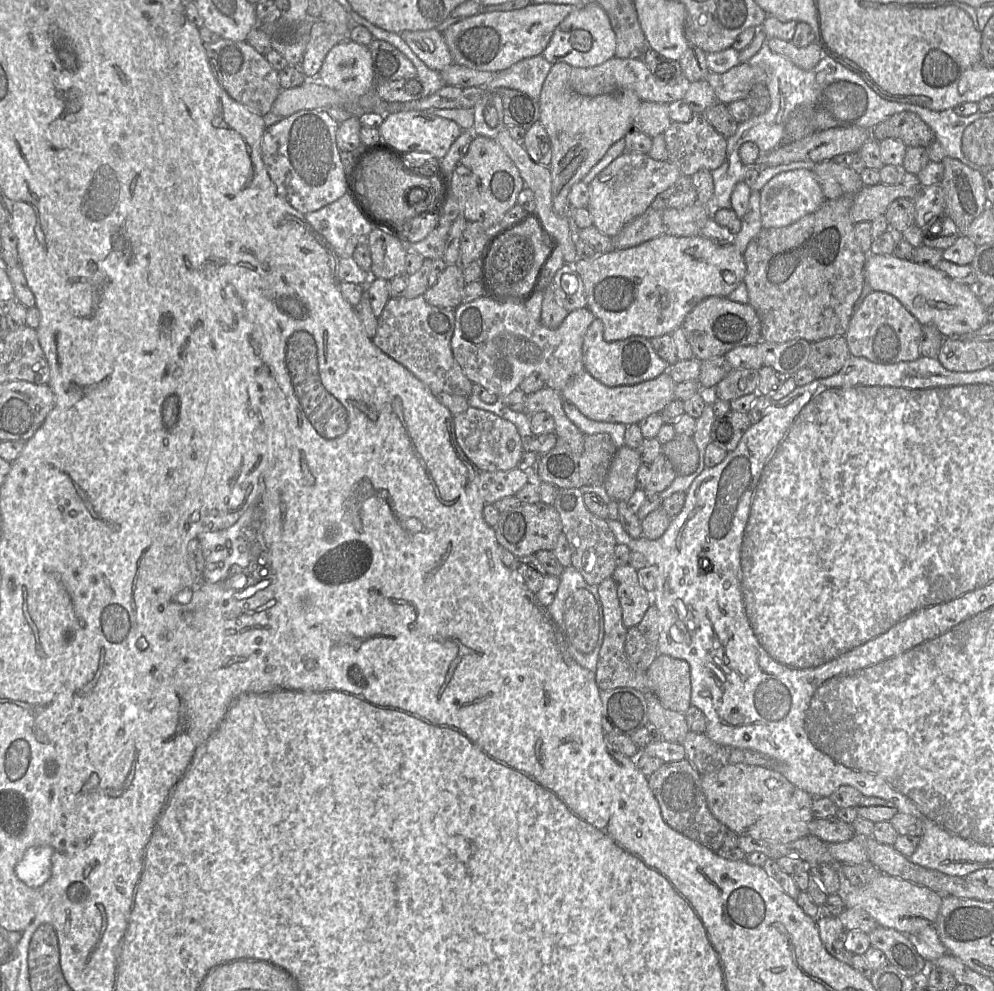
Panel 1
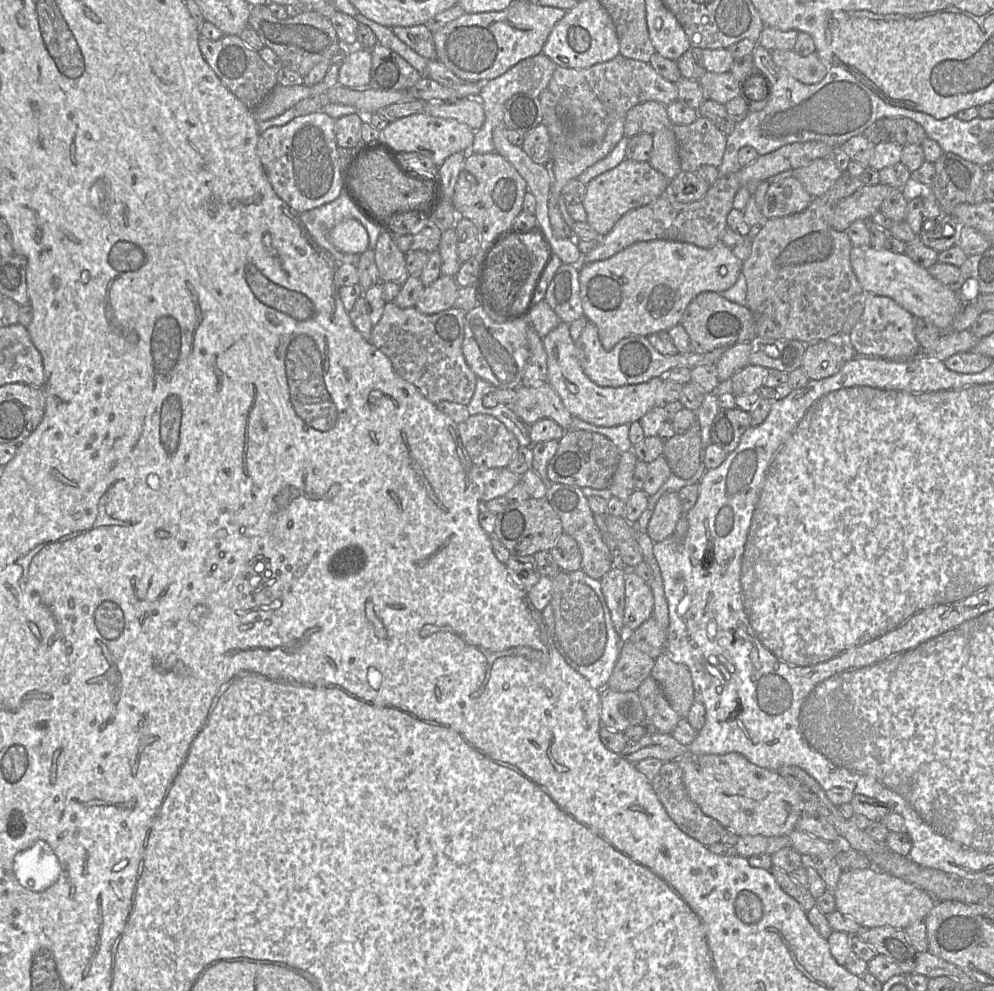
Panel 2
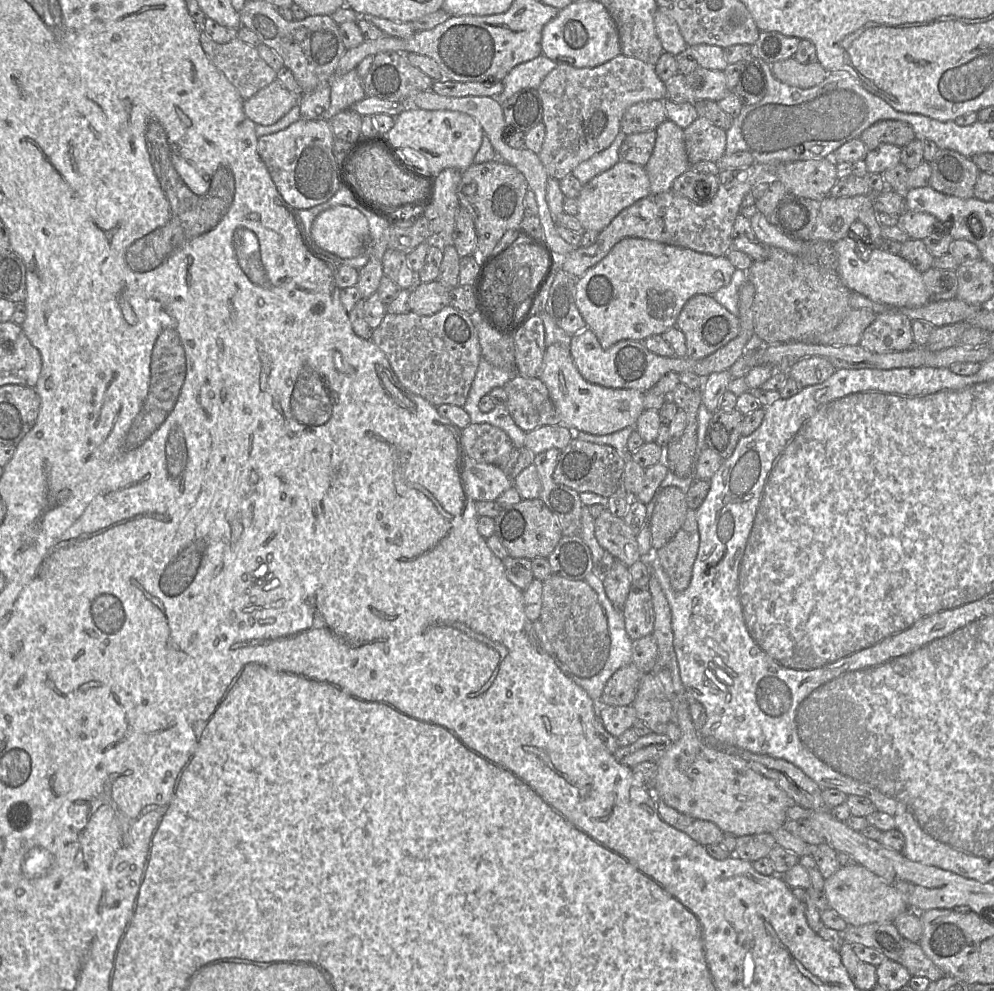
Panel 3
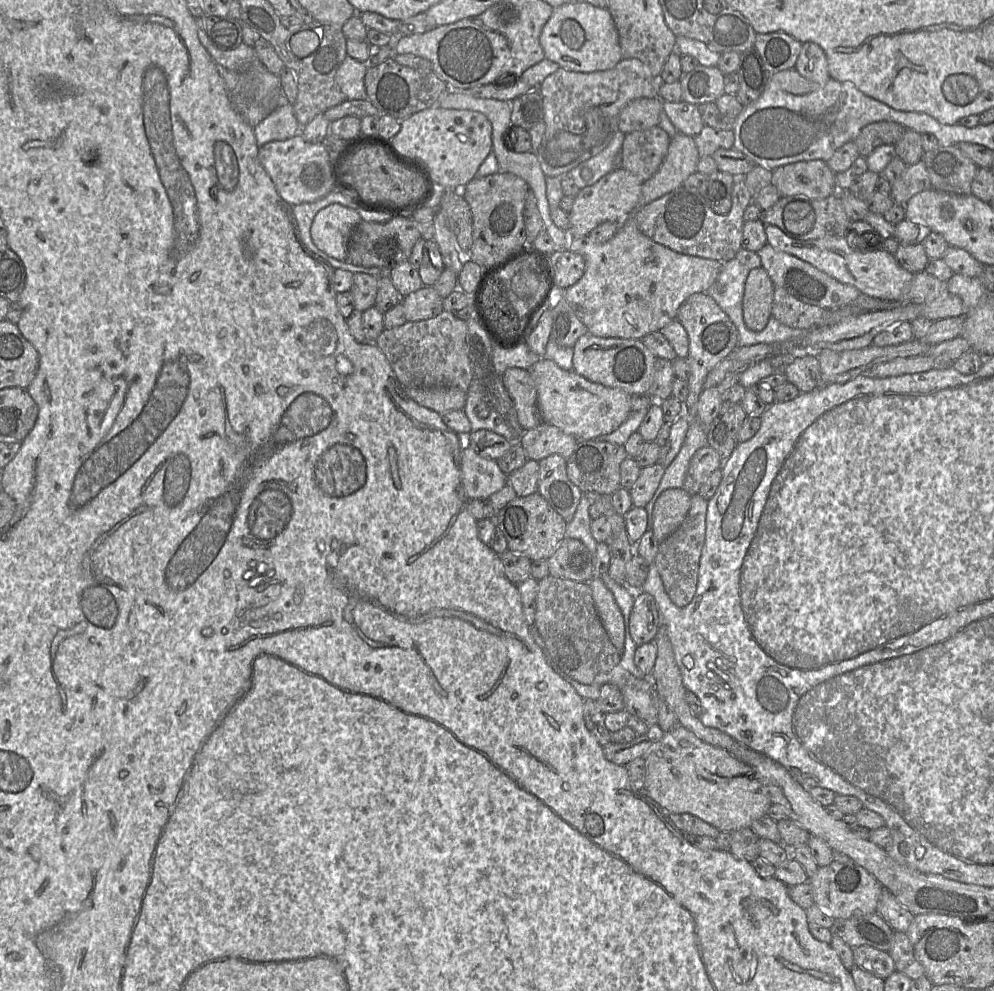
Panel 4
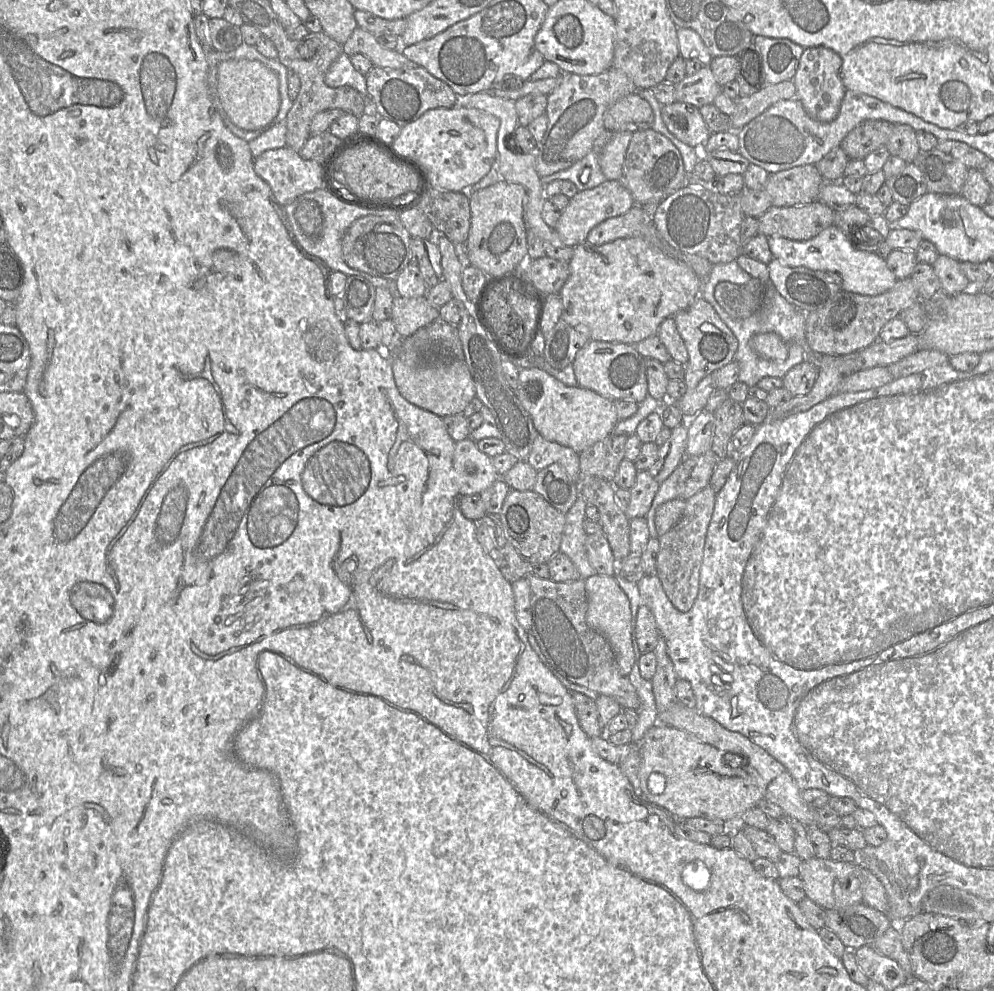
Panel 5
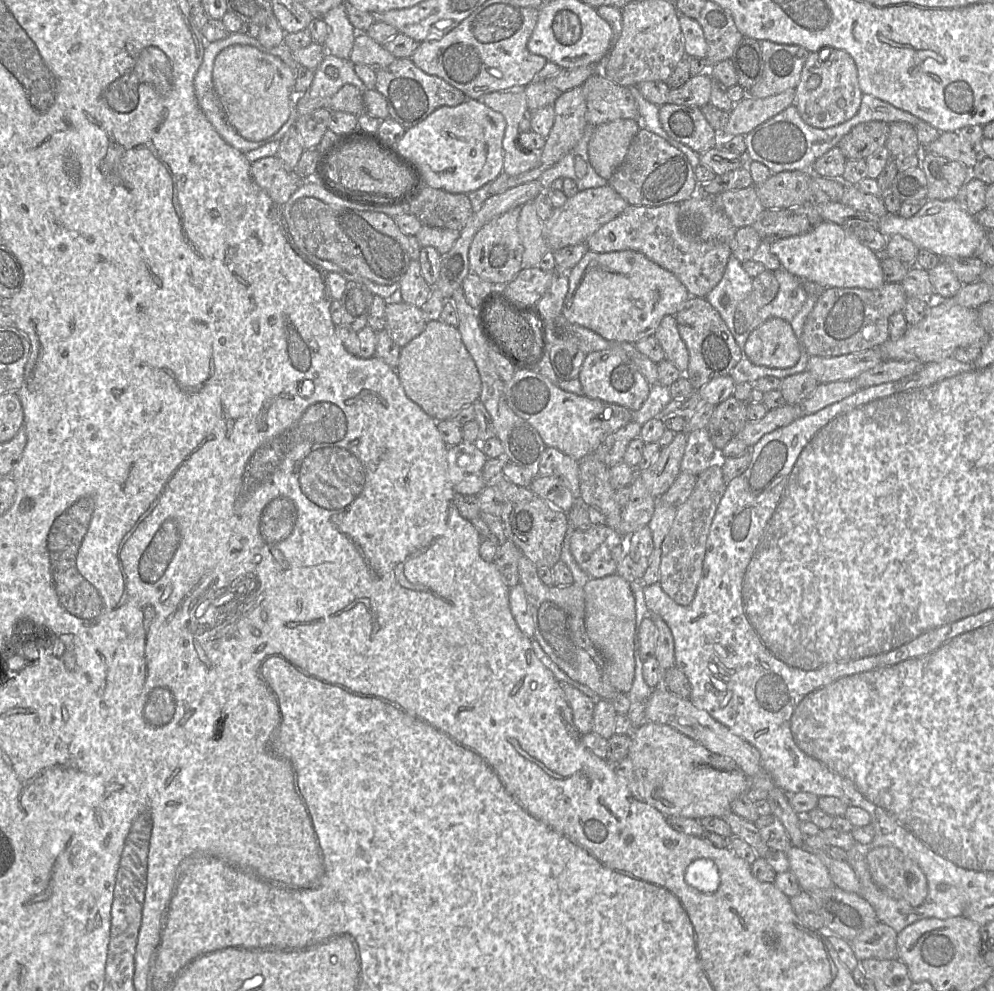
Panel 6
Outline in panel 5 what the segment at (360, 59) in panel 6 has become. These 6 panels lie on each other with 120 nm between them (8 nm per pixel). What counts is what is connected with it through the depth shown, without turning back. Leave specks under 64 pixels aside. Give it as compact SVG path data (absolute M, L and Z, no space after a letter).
M359 26L345 42L343 53L348 56L362 54L366 56L374 66L381 68L414 68L416 63L406 58L400 50L389 50L383 48L376 36Z

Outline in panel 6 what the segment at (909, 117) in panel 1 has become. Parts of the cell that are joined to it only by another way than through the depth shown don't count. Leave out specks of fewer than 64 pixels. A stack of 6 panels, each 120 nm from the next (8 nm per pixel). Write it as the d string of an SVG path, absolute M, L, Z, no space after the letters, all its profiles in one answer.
M862 122L845 134L837 146L847 160L866 160L885 146L888 135L888 123Z

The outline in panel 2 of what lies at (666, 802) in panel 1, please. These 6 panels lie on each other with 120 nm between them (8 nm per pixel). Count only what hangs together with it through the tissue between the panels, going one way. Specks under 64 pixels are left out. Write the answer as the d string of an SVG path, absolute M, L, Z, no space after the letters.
M677 760L663 762L651 783L667 814L680 830L705 846L720 843L725 828L717 820L705 815L700 807L690 799L683 783L682 769Z

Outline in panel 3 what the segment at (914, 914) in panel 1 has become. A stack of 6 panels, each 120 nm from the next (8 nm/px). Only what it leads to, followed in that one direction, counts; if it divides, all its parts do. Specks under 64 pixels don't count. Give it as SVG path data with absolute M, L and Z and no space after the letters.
M859 864L840 867L825 879L823 891L828 899L829 909L836 911L852 926L892 924L898 915L909 909L899 891Z

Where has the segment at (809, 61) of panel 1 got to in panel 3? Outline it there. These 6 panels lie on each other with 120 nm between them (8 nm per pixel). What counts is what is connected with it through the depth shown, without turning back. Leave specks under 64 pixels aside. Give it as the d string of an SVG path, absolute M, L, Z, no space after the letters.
M793 57L771 64L774 76L781 82L801 89L820 84L828 75L823 66L816 62L802 64Z

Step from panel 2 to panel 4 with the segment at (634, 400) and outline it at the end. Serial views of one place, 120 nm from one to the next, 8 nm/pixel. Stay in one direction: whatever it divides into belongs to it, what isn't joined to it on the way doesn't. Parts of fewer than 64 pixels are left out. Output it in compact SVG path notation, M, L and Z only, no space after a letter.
M541 358L529 368L535 383L537 404L543 423L559 428L577 440L593 440L616 430L632 413L631 395L591 382L574 370L561 369L554 361Z

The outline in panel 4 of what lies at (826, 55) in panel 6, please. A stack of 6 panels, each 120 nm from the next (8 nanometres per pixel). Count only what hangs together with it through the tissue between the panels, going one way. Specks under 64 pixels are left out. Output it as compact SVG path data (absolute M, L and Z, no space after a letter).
M813 42L802 43L795 68L817 87L824 86L830 79L825 52Z

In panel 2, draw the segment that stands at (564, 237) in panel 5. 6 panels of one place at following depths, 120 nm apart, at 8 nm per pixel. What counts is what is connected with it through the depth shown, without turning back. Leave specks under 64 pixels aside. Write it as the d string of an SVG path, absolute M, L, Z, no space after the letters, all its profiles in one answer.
M625 158L619 165L593 178L586 185L582 201L587 215L586 223L600 236L605 236L626 212L645 206L663 195L669 182L648 162Z

